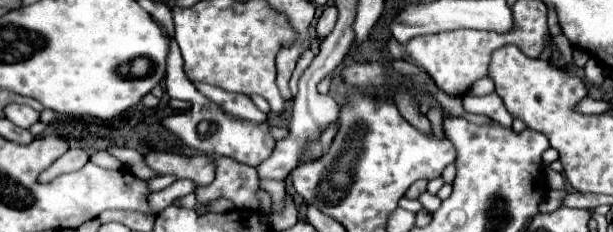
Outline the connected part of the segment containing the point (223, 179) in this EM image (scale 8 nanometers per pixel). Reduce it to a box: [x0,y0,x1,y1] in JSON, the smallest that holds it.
[195,152,259,210]

